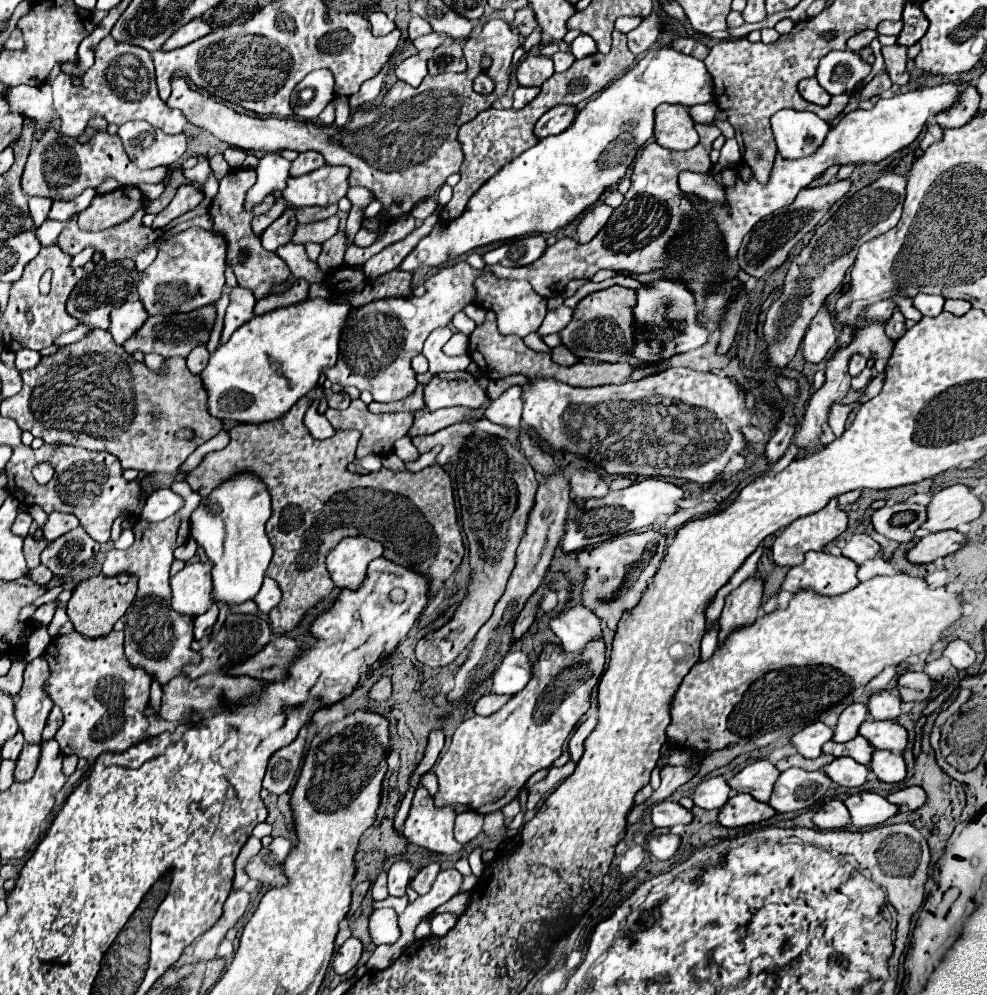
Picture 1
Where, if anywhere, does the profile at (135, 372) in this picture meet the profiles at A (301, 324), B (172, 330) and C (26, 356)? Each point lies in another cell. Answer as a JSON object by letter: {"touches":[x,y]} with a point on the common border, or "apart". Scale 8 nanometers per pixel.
{"A":{"touches":[207,400]},"B":{"touches":[176,356]},"C":{"touches":[33,367]}}

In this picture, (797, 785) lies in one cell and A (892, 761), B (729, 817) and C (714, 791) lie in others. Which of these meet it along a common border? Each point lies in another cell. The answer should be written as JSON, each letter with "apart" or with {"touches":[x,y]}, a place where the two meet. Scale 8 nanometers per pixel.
{"A":"apart","B":{"touches":[772,807]},"C":"apart"}

